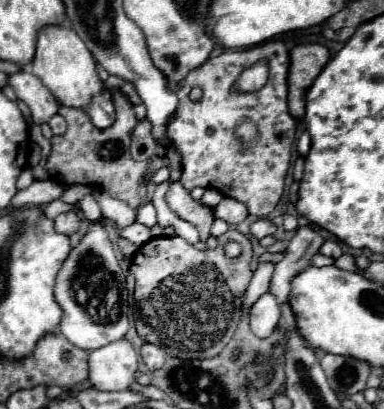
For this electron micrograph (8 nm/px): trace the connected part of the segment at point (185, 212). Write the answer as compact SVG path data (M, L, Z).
M173 182L165 194L165 200L169 204L169 208L183 220L191 222L193 226L197 226L201 240L205 242L209 238L209 228L213 224L213 212L209 206L201 204L199 200L193 200L191 194L179 184Z

